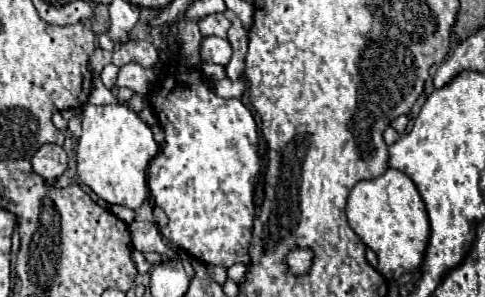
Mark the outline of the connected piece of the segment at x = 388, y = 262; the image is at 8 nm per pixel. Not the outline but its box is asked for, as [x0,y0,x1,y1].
[346,168,430,280]

